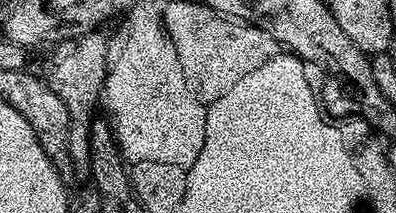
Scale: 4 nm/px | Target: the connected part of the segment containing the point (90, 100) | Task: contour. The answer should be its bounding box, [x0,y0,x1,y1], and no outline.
[43,31,108,171]

